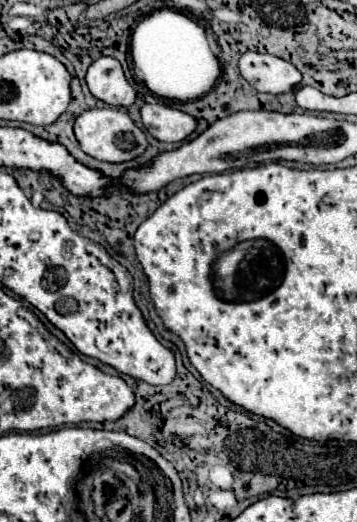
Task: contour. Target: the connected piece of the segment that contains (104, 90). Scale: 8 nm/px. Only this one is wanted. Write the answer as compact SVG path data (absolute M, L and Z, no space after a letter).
M98 58L88 68L86 82L90 92L110 106L132 106L136 100L136 92L128 84L122 66L116 58Z

